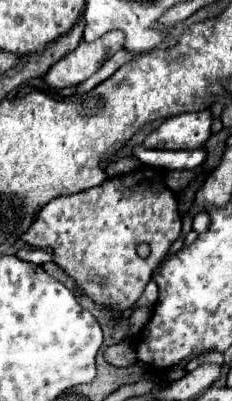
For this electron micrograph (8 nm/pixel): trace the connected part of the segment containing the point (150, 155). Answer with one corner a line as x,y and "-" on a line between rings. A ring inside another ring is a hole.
143,144
133,148
133,156
139,158
147,166
163,168
163,170
189,170
203,164
206,152
203,148
196,150
149,150

